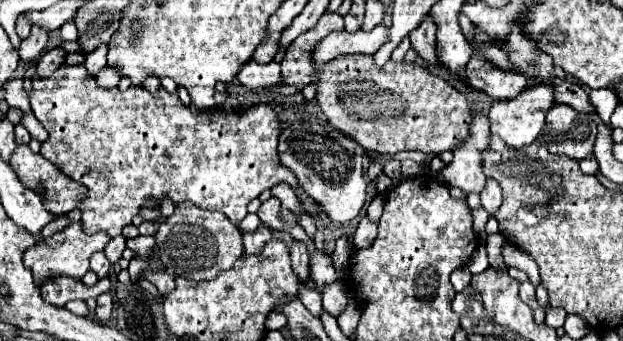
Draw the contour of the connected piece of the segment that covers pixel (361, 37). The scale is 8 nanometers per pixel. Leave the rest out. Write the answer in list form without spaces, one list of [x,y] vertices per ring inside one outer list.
[[[378,25],[374,31],[334,31],[332,35],[326,35],[314,49],[312,49],[312,61],[316,65],[324,65],[340,55],[354,55],[354,53],[368,53],[374,55],[382,43],[388,37],[388,27]]]

